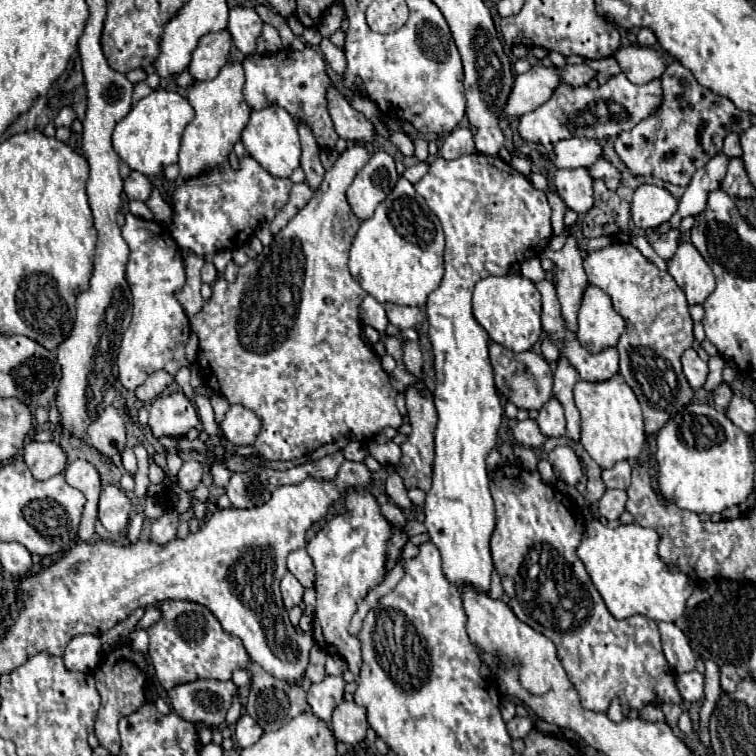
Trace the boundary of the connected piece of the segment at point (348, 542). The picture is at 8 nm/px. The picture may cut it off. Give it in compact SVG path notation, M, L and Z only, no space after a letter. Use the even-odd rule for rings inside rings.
M367 488L347 490L343 498L343 512L329 518L307 544L307 552L317 568L313 636L327 654L339 654L357 676L361 670L361 644L359 638L349 634L347 628L367 592L379 586L387 576L387 546L393 536L393 524L381 514L377 498Z

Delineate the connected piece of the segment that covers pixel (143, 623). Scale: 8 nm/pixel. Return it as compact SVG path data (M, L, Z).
M149 606L149 608L145 608L145 614L143 614L143 618L139 620L139 624L135 626L135 628L143 628L143 630L147 630L151 624L155 624L157 620L161 618L161 612L159 612L159 608L155 608L155 606Z

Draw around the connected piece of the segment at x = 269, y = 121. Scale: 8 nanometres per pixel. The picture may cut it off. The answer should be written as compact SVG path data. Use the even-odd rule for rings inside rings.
M267 106L263 110L253 110L249 126L245 128L241 140L245 150L259 162L259 166L275 178L291 178L293 170L300 166L301 144L297 126L283 108Z

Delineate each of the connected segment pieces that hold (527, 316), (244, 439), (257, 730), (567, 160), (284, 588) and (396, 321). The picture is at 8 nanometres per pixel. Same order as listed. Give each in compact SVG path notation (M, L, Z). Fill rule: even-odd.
M489 276L475 284L473 292L473 314L477 322L489 332L489 338L497 344L507 346L513 352L529 350L541 336L541 294L535 284L523 276Z
M235 404L229 408L225 420L221 422L221 428L227 440L233 444L253 444L261 432L261 420L251 410Z
M243 714L239 718L239 722L235 724L235 742L241 748L247 748L247 746L255 744L261 738L261 734L263 734L261 726L249 714Z
M569 138L553 144L553 164L557 168L589 168L603 156L603 148L593 138Z
M289 572L285 574L285 578L281 580L281 592L283 592L283 600L285 600L287 610L291 610L295 604L301 604L303 586L293 574L289 574Z
M385 304L385 310L387 310L387 318L389 322L399 328L399 330L417 330L423 320L425 320L425 314L421 308L411 308L411 306L397 306L397 304Z

